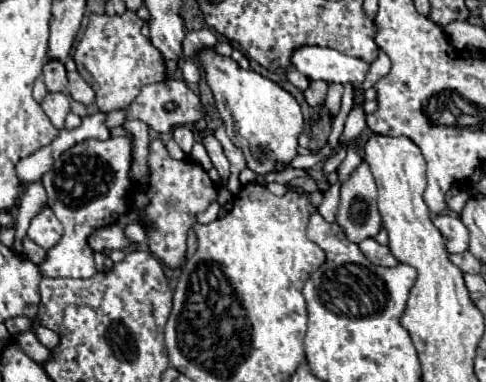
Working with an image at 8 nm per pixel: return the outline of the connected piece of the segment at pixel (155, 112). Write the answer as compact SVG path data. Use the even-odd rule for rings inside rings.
M167 79L167 81L161 81L161 83L153 83L153 85L143 87L129 109L107 113L105 125L117 127L117 125L123 125L125 121L131 121L131 119L139 119L139 121L147 123L157 133L169 133L171 129L175 129L179 125L193 125L195 121L205 119L205 111L203 111L199 95L185 81Z

